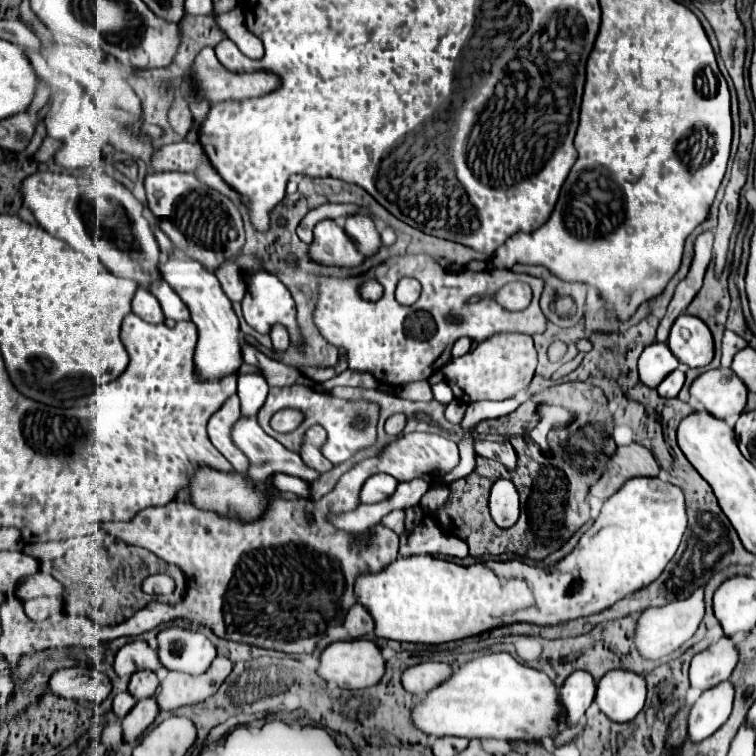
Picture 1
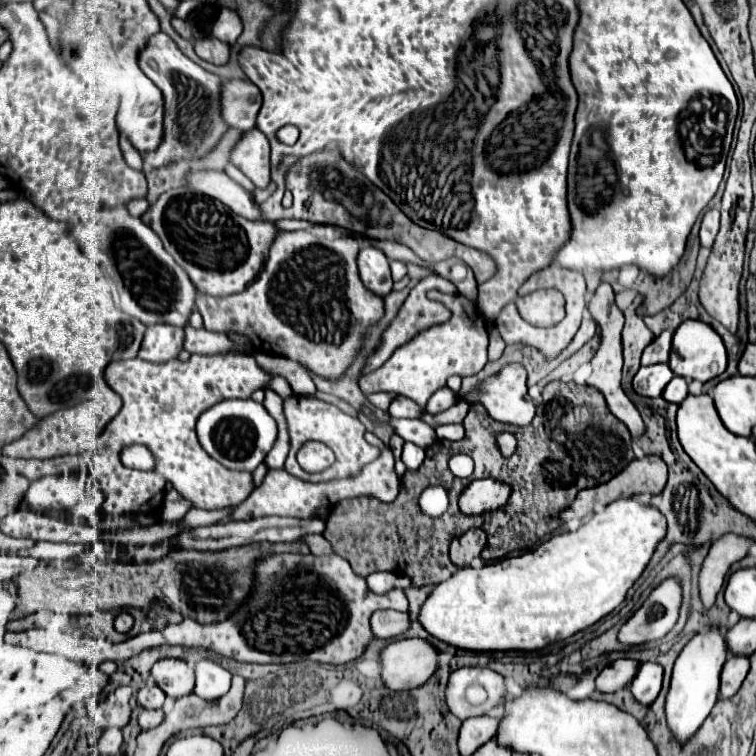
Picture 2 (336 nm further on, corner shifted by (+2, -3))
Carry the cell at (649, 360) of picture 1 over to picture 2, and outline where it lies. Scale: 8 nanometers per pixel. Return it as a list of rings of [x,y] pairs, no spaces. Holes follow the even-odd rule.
[[[654,364],[654,366],[642,366],[638,374],[634,376],[634,390],[640,396],[658,398],[662,396],[666,384],[672,380],[672,370],[668,364]]]

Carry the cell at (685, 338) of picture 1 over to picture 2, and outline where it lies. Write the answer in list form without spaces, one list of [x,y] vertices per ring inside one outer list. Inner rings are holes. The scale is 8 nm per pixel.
[[[684,320],[672,340],[672,352],[670,352],[670,368],[674,374],[686,378],[686,380],[700,380],[708,382],[716,376],[720,376],[726,370],[726,348],[722,338],[704,322],[700,320]]]

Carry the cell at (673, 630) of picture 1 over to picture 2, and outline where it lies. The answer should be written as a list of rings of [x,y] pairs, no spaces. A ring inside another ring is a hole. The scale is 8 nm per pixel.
[[[732,532],[720,536],[712,544],[712,548],[702,564],[702,570],[700,570],[700,596],[702,596],[702,602],[706,608],[710,608],[714,604],[716,594],[720,592],[730,566],[734,562],[742,560],[748,554],[748,548],[752,544],[754,544],[754,540],[732,534]]]

